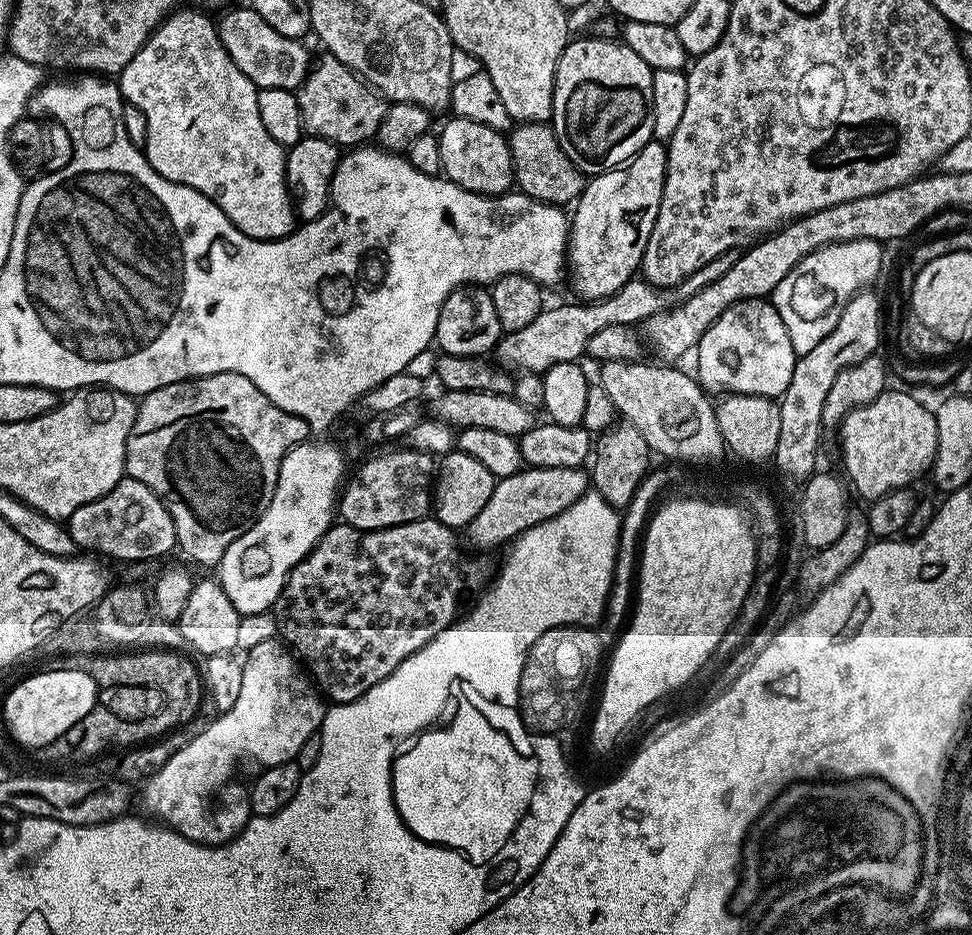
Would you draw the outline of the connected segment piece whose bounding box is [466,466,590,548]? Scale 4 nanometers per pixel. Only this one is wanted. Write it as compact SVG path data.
M521 467L520 471L502 476L497 479L494 490L490 494L490 499L482 510L478 510L478 515L470 521L466 529L468 540L476 548L496 548L499 544L507 545L516 539L520 533L527 528L538 526L566 510L578 498L582 498L590 488L590 476L584 468L529 468Z

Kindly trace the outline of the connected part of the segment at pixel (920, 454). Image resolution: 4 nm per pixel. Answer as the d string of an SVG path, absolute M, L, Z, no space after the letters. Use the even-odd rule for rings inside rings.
M885 390L878 398L874 398L874 402L869 404L863 404L860 408L855 408L850 410L846 414L845 418L838 425L838 433L840 432L840 452L844 455L844 468L848 471L847 479L850 481L852 479L851 487L854 489L856 487L856 492L860 496L865 496L865 501L871 502L879 498L879 496L884 496L888 492L893 492L896 488L906 488L915 485L915 480L919 478L920 475L927 473L932 467L934 458L936 457L936 451L938 450L938 426L936 425L936 418L933 412L924 409L919 403L914 402L914 398L908 390L903 391L893 391Z

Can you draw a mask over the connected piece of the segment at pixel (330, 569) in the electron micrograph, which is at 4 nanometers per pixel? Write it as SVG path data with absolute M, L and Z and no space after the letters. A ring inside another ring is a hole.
M435 518L415 520L393 528L379 528L377 532L362 532L359 528L351 528L349 524L336 522L317 542L312 553L292 568L291 574L288 575L288 581L285 582L274 605L276 630L279 639L298 657L301 665L306 669L307 675L314 681L315 687L332 704L354 702L362 694L366 694L366 690L370 690L378 682L382 682L390 674L394 674L394 670L398 670L400 663L406 658L410 658L410 654L422 650L422 646L429 644L439 632L456 623L458 613L456 613L455 598L452 596L432 596L432 584L436 588L448 588L460 575L476 576L480 572L479 566L474 561L456 560L456 536L457 533L453 529L447 528L442 521Z

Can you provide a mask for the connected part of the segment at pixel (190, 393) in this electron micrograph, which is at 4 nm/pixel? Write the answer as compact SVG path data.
M233 372L197 376L191 380L183 380L170 386L161 386L158 390L149 392L147 396L139 401L136 409L136 421L126 442L124 470L131 479L142 482L142 486L150 489L160 499L162 506L166 506L166 510L174 522L176 543L179 551L184 551L196 564L212 564L212 566L216 566L219 565L222 554L226 554L230 542L238 539L266 510L266 506L276 489L278 470L280 469L282 458L286 458L286 454L296 444L305 443L309 436L310 429L305 420L290 414L286 410L282 410L278 406L274 406L274 402L270 402L270 398L266 398L266 394L262 394L262 390L258 390L258 386L254 386L254 382L250 382L250 378Z

